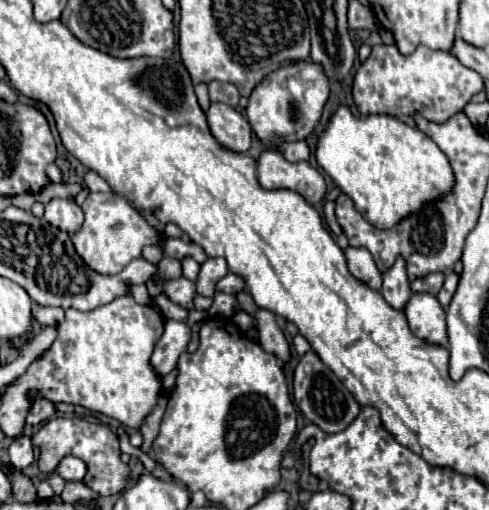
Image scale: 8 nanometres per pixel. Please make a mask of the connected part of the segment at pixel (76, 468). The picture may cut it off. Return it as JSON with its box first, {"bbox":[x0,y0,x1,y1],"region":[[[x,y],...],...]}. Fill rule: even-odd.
{"bbox":[55,456,87,480],"region":[[[65,456],[61,460],[61,464],[55,470],[61,478],[69,478],[69,480],[83,480],[87,474],[87,466],[83,460],[73,458],[73,456]]]}

